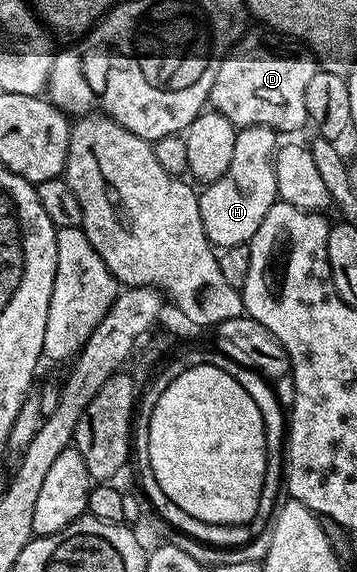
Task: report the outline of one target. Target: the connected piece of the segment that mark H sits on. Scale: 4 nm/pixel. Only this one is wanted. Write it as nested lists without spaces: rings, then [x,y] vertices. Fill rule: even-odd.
[[[246,127],[237,131],[228,170],[199,193],[203,229],[213,247],[223,250],[251,243],[270,206],[277,203],[277,147],[278,134],[270,127]]]

